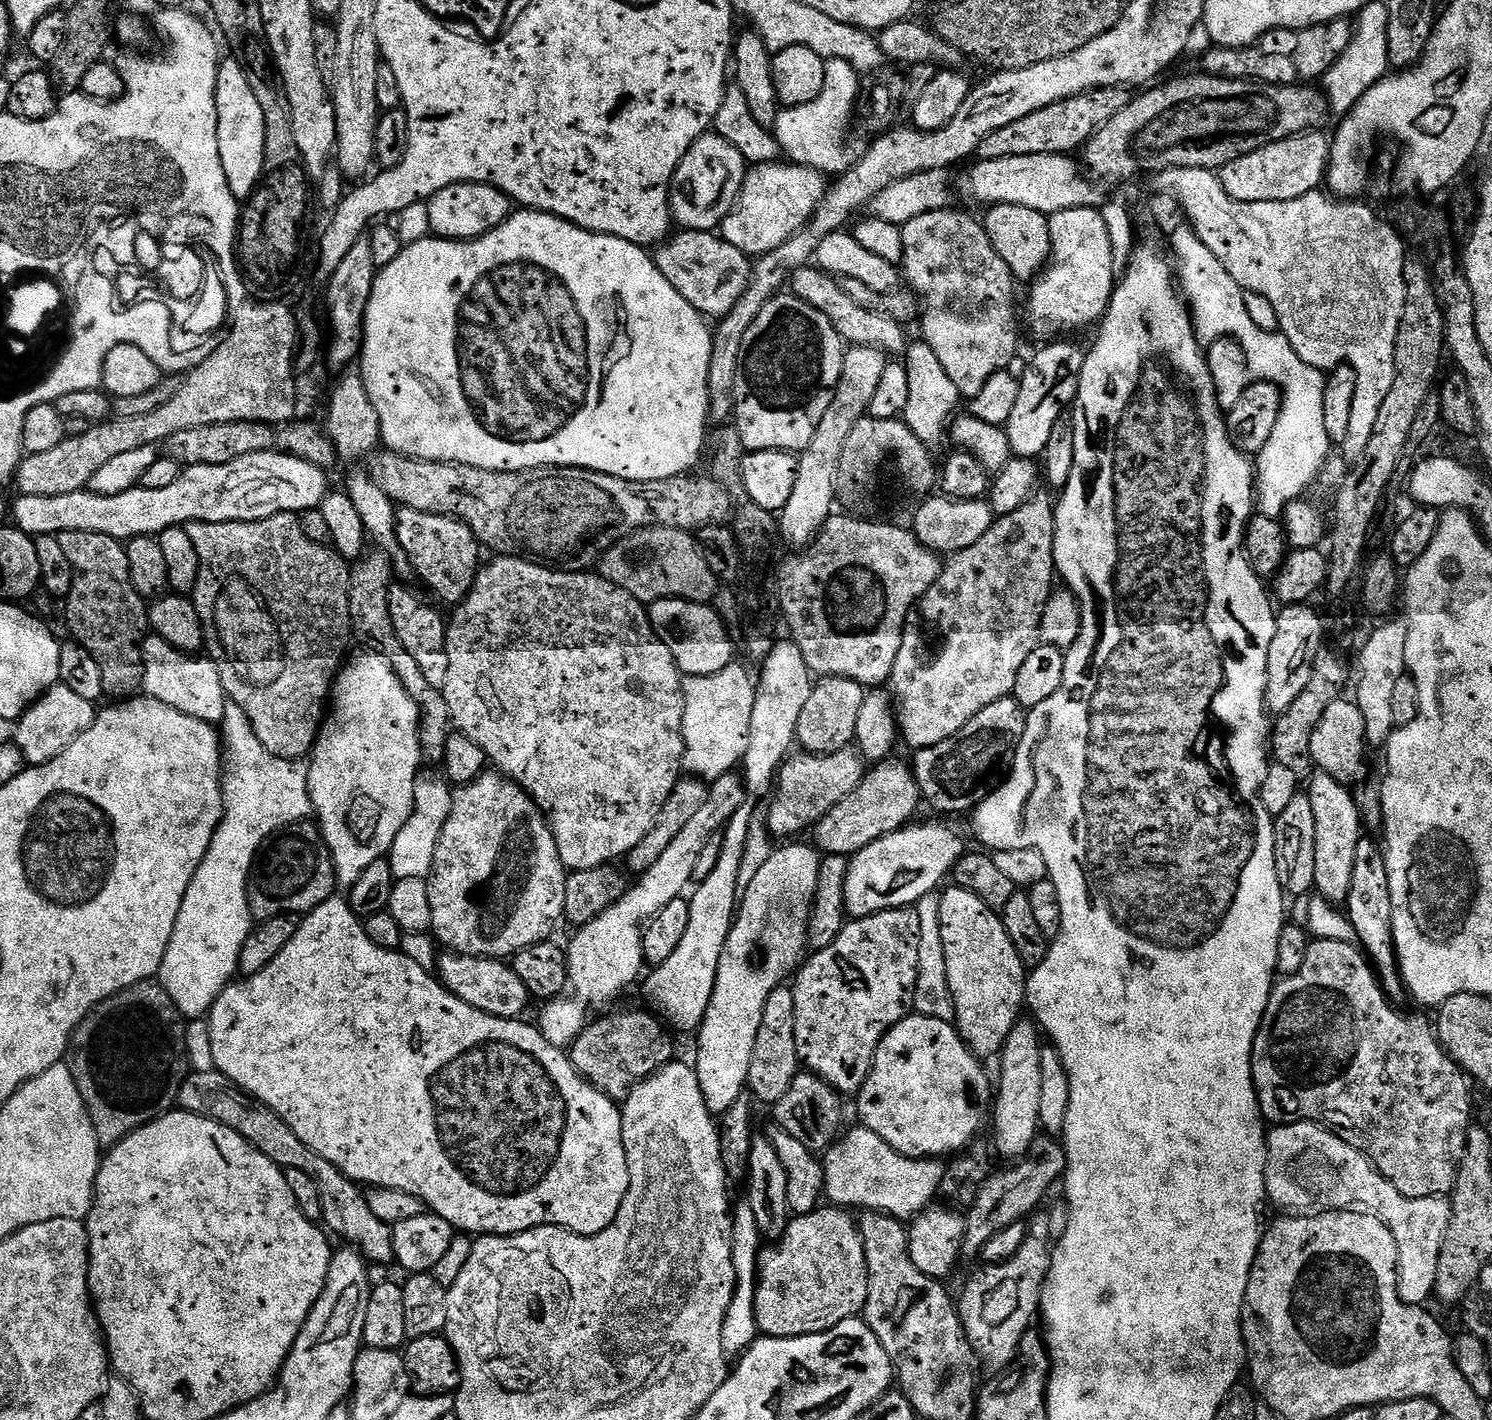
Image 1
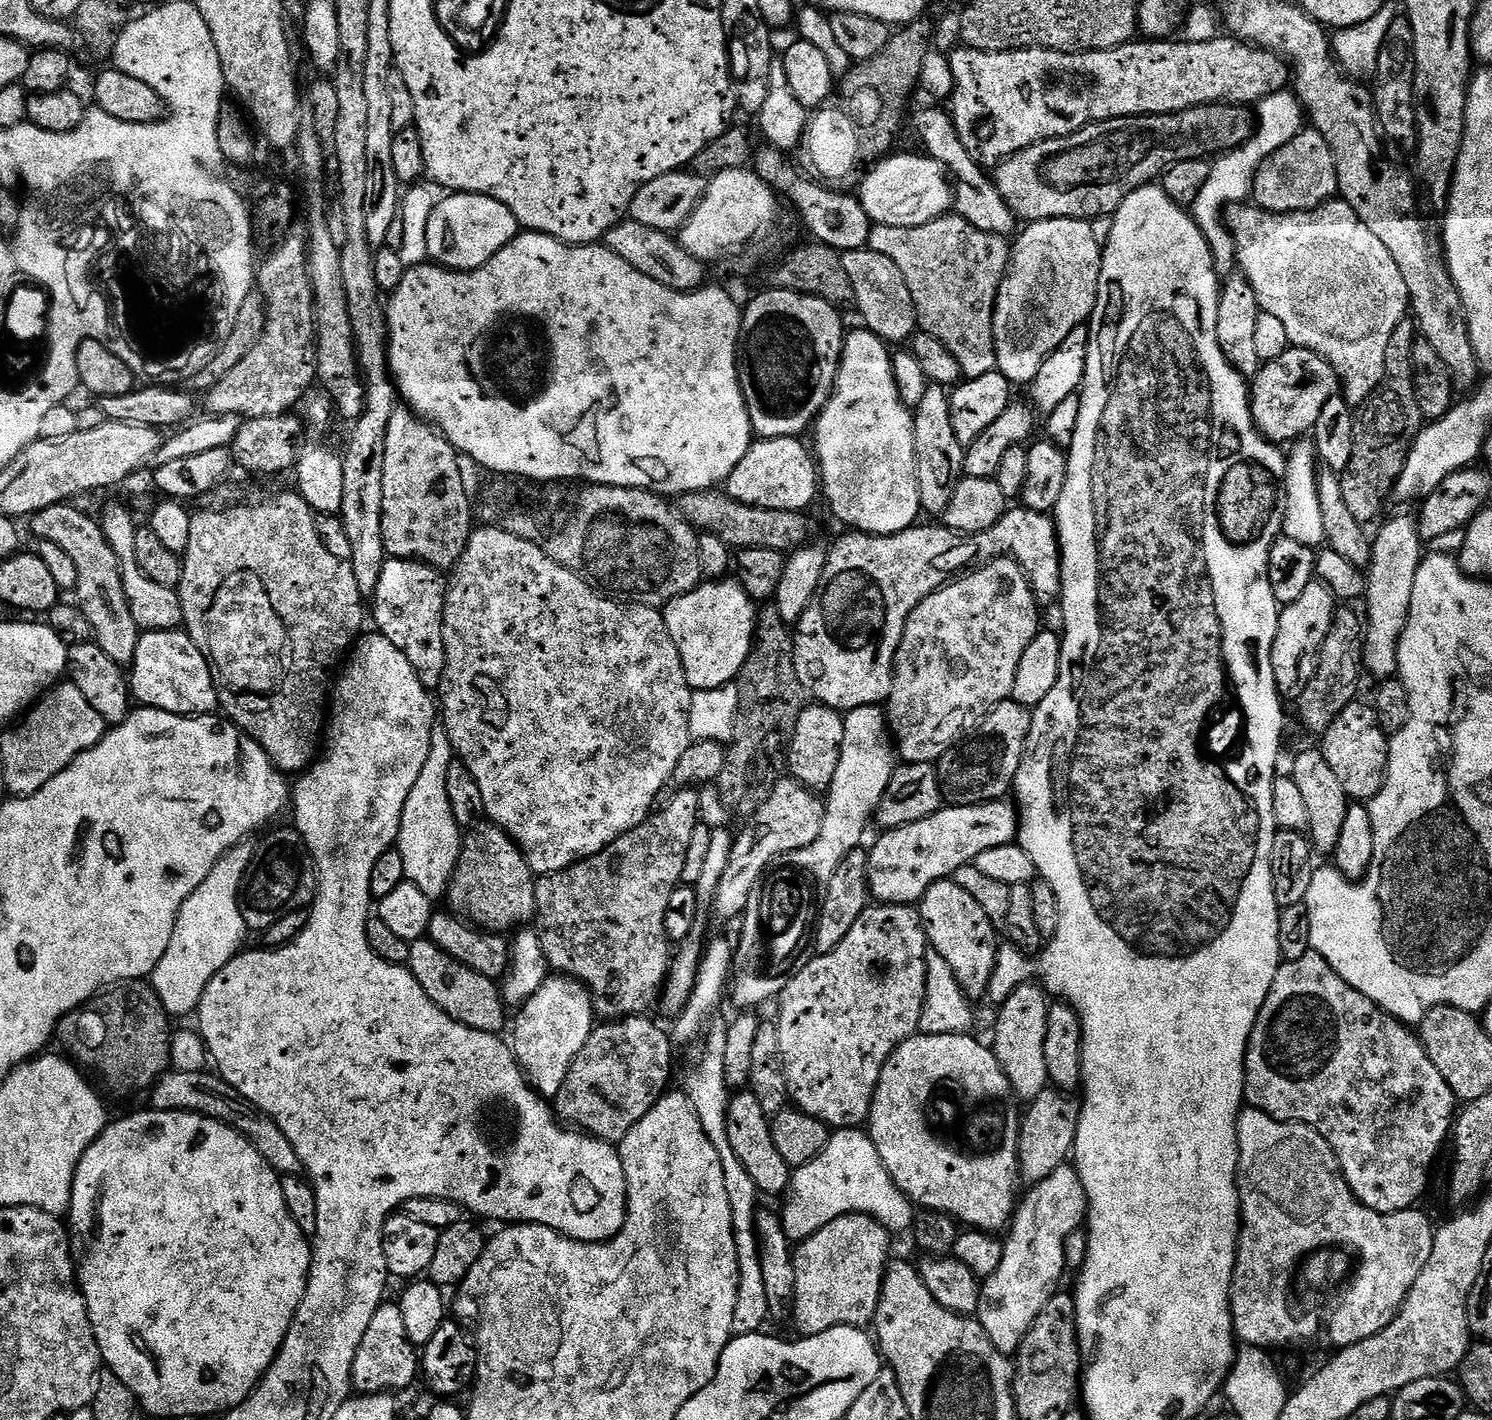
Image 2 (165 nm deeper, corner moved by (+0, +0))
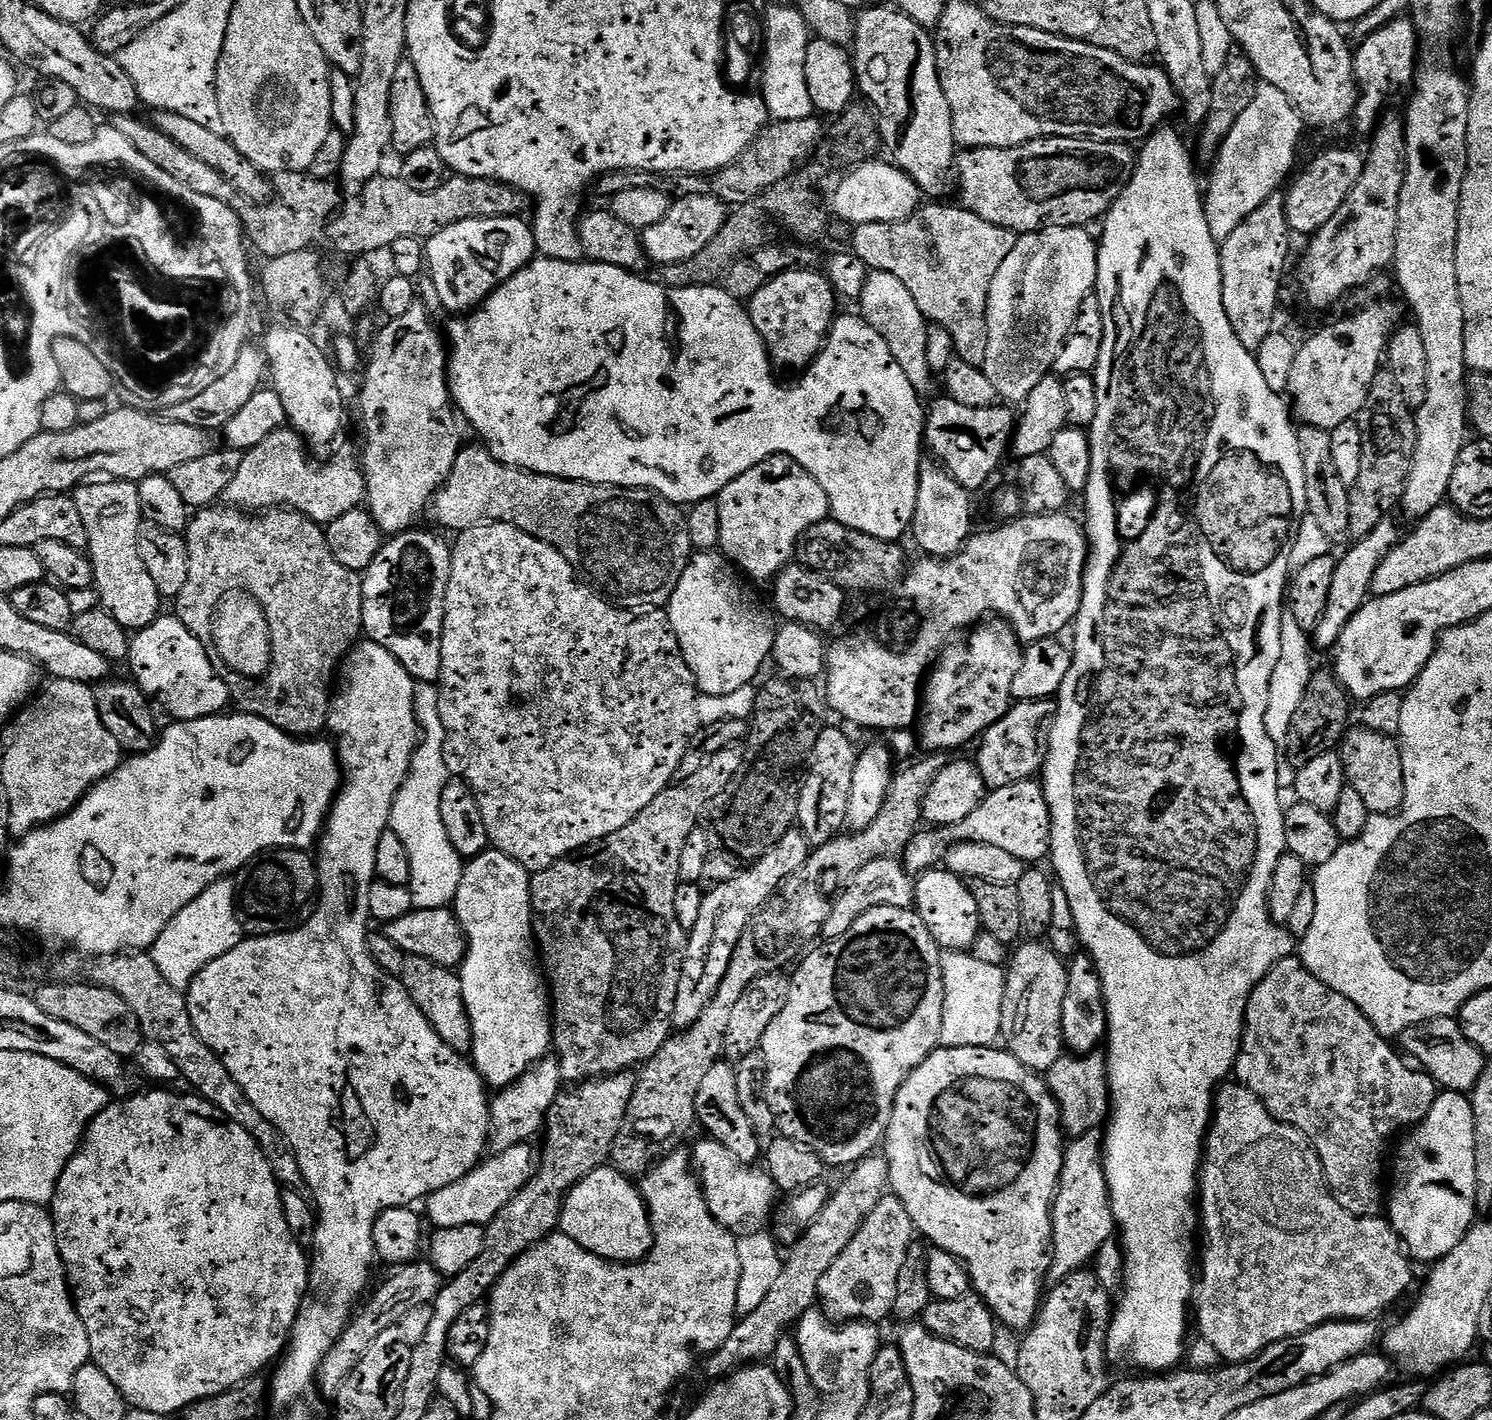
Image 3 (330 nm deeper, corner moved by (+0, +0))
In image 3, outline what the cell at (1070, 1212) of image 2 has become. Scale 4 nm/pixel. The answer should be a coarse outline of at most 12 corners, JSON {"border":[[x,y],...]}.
{"border":[[1099,1131],[1067,1145],[1052,1202],[1053,1281],[1117,1231]]}

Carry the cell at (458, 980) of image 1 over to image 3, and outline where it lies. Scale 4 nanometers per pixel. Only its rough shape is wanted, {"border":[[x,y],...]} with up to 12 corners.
{"border":[[405,956],[398,979],[455,1052],[471,1053],[459,975]]}

